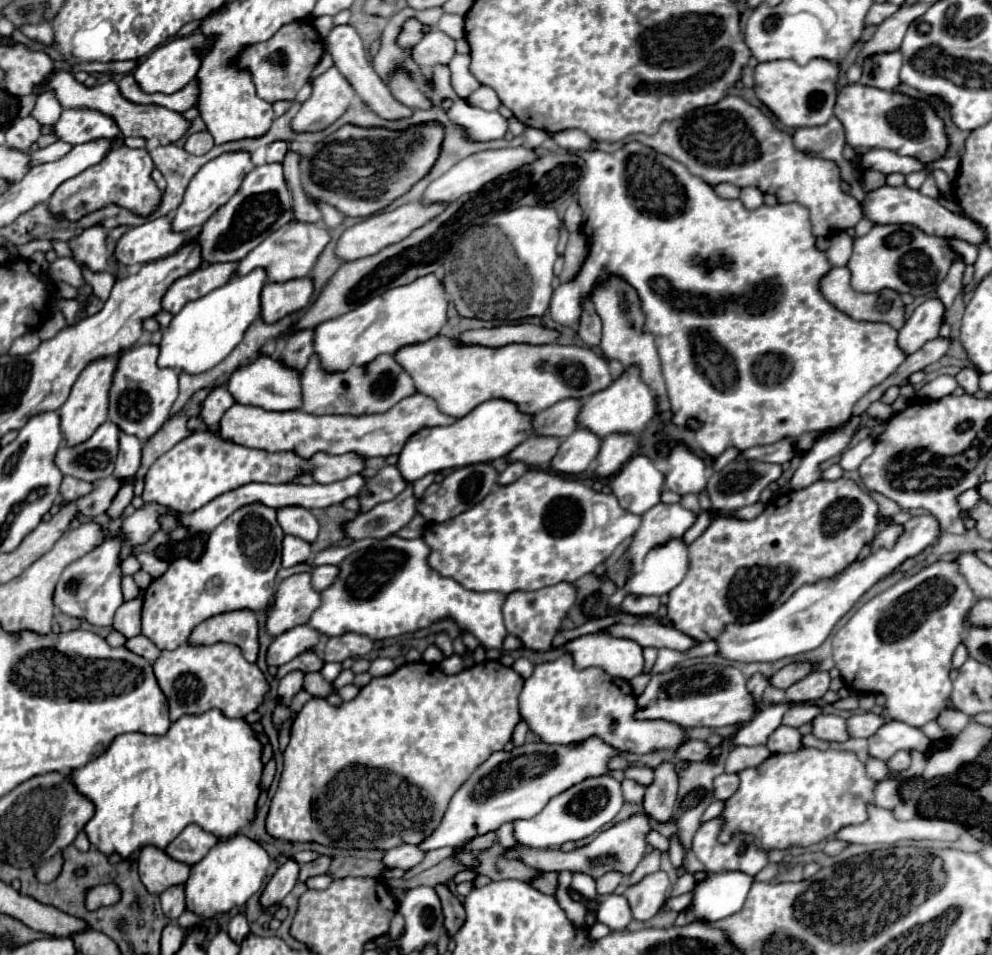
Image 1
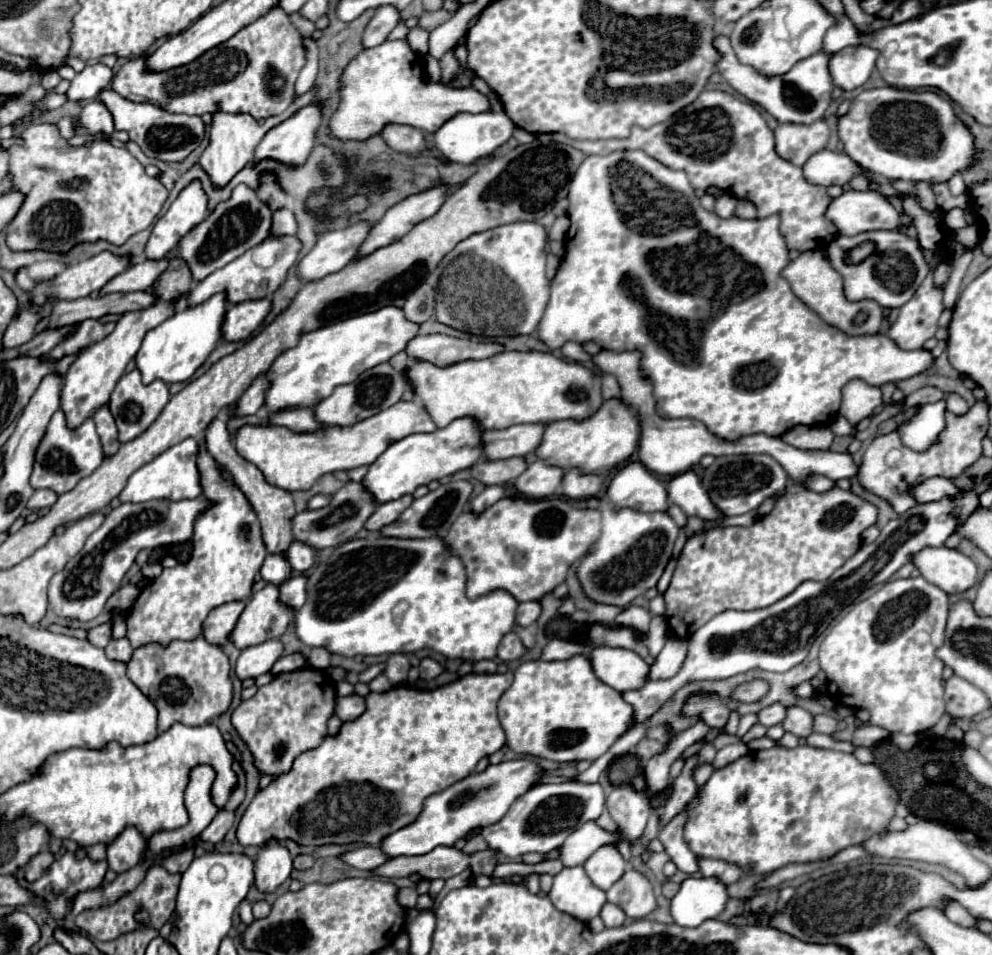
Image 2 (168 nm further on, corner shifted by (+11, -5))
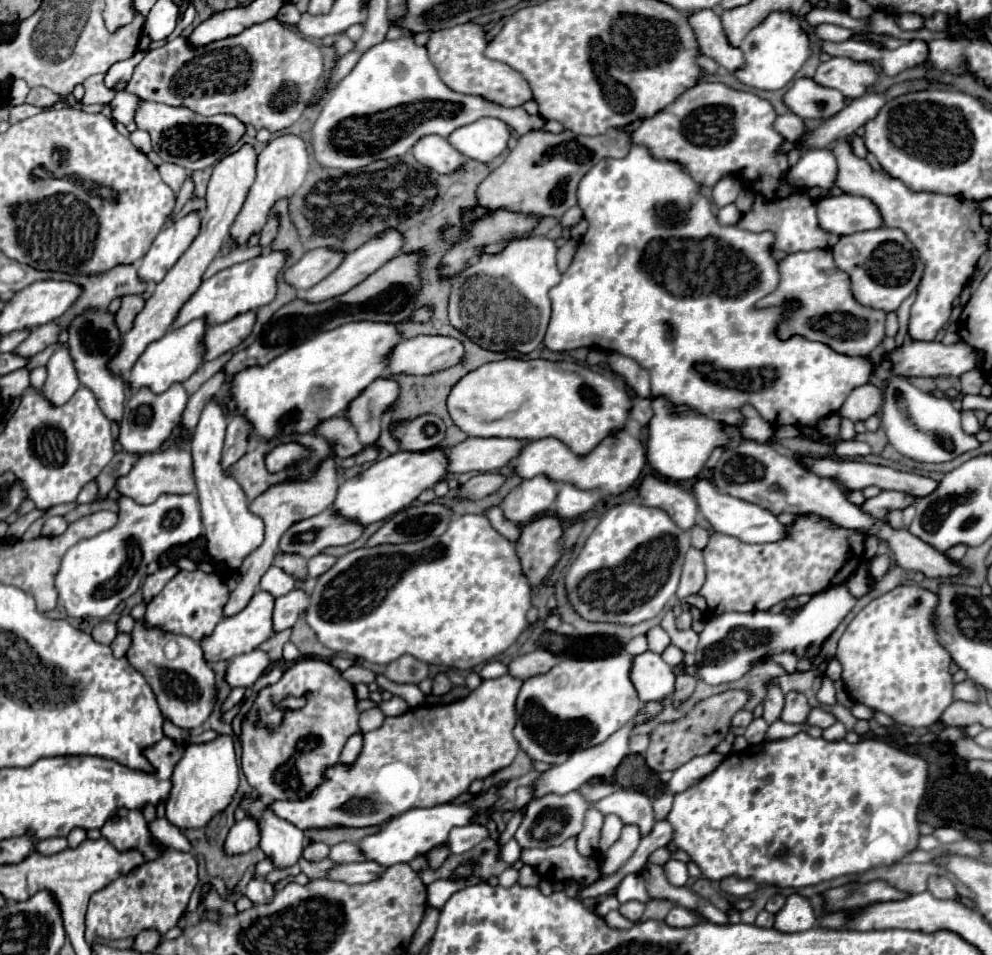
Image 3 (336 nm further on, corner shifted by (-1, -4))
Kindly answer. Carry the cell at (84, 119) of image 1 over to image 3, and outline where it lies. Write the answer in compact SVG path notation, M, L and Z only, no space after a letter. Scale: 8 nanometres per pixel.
M117 92L113 102L109 104L111 112L113 112L113 120L127 126L133 120L135 112L139 110L139 104L141 104L139 96L135 96L131 92Z

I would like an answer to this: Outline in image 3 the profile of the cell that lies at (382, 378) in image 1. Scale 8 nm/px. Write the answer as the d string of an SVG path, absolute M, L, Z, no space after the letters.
M377 378L377 382L367 386L349 404L347 418L355 426L363 446L371 446L377 442L381 434L381 416L387 410L387 406L397 398L397 394L399 394L397 382Z

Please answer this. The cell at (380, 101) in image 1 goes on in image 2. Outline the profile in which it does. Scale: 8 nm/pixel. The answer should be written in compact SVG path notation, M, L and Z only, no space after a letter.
M387 123L381 131L381 137L391 149L407 155L421 155L425 151L425 133L411 125Z

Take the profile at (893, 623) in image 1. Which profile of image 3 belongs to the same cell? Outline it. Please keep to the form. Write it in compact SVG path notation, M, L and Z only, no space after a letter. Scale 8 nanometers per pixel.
M897 586L881 598L869 602L847 626L837 646L837 660L843 666L841 678L851 700L861 702L873 710L885 712L899 724L913 728L929 728L943 714L945 706L953 702L953 680L951 680L951 656L937 642L931 616L937 604L937 596L919 586Z

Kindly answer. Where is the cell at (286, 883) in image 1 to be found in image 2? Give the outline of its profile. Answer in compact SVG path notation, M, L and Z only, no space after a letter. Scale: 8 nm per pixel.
M269 841L255 859L255 885L261 893L273 893L289 879L291 855L279 841Z

